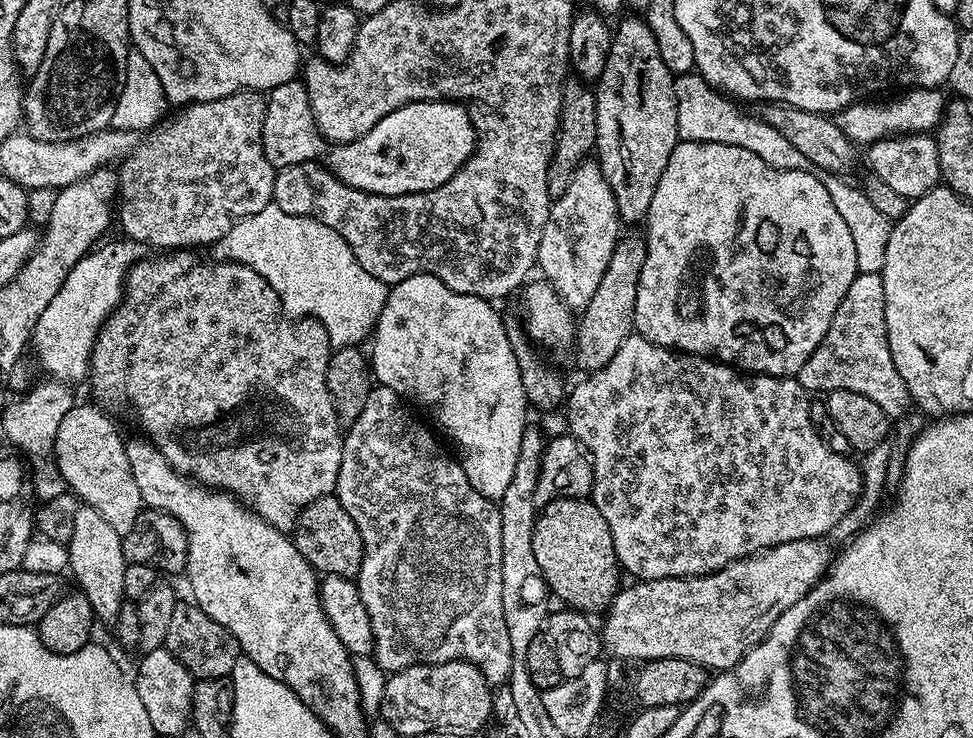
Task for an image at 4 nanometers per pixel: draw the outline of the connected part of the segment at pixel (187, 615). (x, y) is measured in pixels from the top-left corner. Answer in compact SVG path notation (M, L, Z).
M194 602L177 603L174 614L170 618L170 626L166 629L163 647L167 648L182 666L186 666L193 677L201 680L210 678L231 677L234 666L242 659L237 637L226 631L210 614L206 614Z

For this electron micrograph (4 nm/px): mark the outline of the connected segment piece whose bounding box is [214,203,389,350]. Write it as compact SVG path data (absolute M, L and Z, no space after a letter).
M270 203L264 210L259 210L252 217L244 217L233 226L222 239L214 245L214 256L217 260L232 260L235 264L250 266L278 294L284 311L292 318L314 318L326 330L333 349L360 346L371 337L382 306L388 297L389 285L384 284L374 274L366 274L366 269L354 256L354 250L342 238L313 217L300 217L288 214Z

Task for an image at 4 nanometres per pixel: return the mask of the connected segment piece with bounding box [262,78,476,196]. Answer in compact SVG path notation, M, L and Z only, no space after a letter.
M297 78L290 82L282 82L282 86L271 89L266 97L265 125L262 126L262 146L265 150L266 158L269 159L276 170L294 166L295 164L306 163L308 161L322 161L324 167L331 171L333 175L341 180L346 186L354 187L358 190L369 192L370 194L378 194L379 196L401 196L402 194L418 194L419 192L429 192L430 190L434 190L438 186L450 182L450 178L454 178L456 171L472 157L472 153L476 150L476 128L472 124L472 115L468 112L467 107L459 102L453 102L450 100L410 102L408 105L404 105L400 109L396 109L392 113L386 114L386 118L379 120L379 122L372 127L365 136L360 136L358 139L350 141L349 144L334 144L325 140L323 134L318 130L318 126L315 122L314 110L311 109L310 98L307 94L307 86L305 86L303 79Z

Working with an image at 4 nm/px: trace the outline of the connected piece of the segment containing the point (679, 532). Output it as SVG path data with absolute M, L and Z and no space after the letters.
M633 334L626 338L626 342L622 342L622 346L618 346L618 354L614 354L614 358L610 358L610 362L606 362L606 366L602 366L602 370L597 372L589 372L583 377L585 380L577 386L576 389L569 391L566 396L566 409L568 408L568 428L567 431L576 437L576 443L580 445L583 451L587 452L592 462L592 494L591 501L594 506L598 506L598 510L602 514L602 518L606 518L606 526L610 526L610 534L614 538L614 546L616 547L616 560L620 563L621 569L625 573L628 572L637 581L642 580L661 580L662 578L678 578L679 576L705 576L711 572L717 572L720 568L734 563L736 560L744 560L747 556L754 556L758 552L763 552L765 548L773 548L774 546L782 546L786 542L798 542L799 540L814 540L817 538L827 537L828 531L851 510L857 506L861 499L861 465L856 460L852 461L851 455L840 455L827 445L823 435L820 435L810 420L810 410L804 412L804 402L809 399L809 393L804 391L804 387L800 385L799 379L791 376L762 376L759 374L745 375L743 371L737 370L731 364L722 364L719 360L711 359L707 356L693 356L686 352L673 350L671 348L663 348L654 342L650 342L645 336Z

